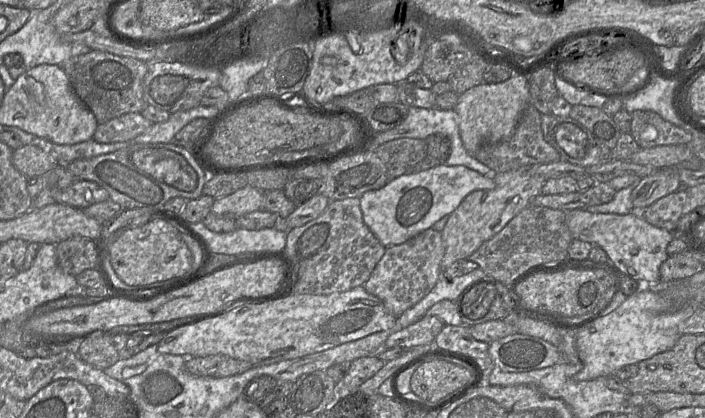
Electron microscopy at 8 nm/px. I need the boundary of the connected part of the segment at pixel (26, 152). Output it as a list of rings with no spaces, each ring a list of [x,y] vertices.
[[[22,145],[13,150],[12,163],[27,178],[42,176],[58,165],[51,154],[35,145]]]

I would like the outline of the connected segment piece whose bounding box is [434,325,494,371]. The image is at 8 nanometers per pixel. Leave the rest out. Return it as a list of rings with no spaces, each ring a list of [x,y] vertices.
[[[444,325],[434,345],[473,357],[483,369],[492,371],[494,363],[489,355],[489,344],[476,340],[468,326]]]

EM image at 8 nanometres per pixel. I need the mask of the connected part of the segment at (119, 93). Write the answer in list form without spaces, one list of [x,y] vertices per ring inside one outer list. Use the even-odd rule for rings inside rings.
[[[90,50],[63,61],[59,66],[67,75],[77,97],[91,110],[98,124],[126,113],[141,113],[147,105],[143,95],[143,80],[148,66],[141,60]]]

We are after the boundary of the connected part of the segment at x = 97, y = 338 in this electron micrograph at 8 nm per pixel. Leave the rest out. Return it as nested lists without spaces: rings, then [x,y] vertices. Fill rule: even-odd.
[[[94,331],[80,341],[78,356],[88,364],[106,369],[120,360],[113,337],[108,331]]]

